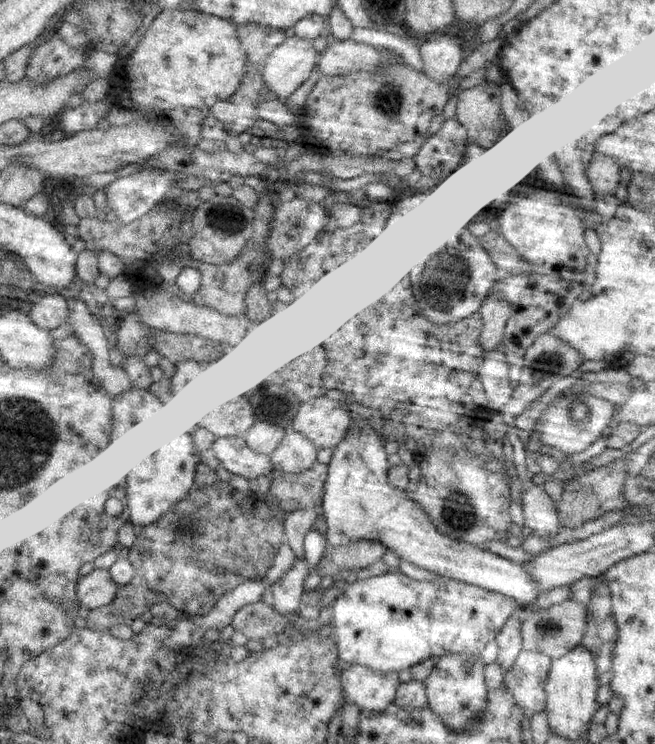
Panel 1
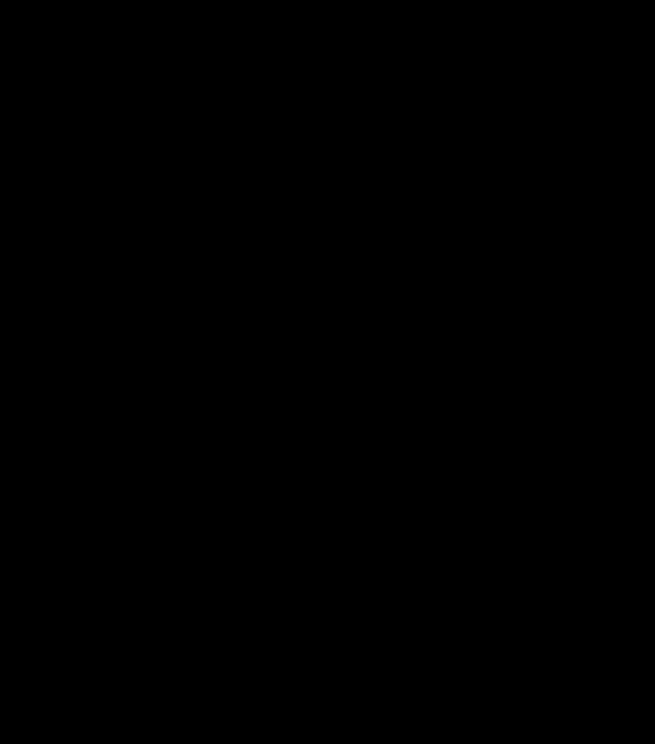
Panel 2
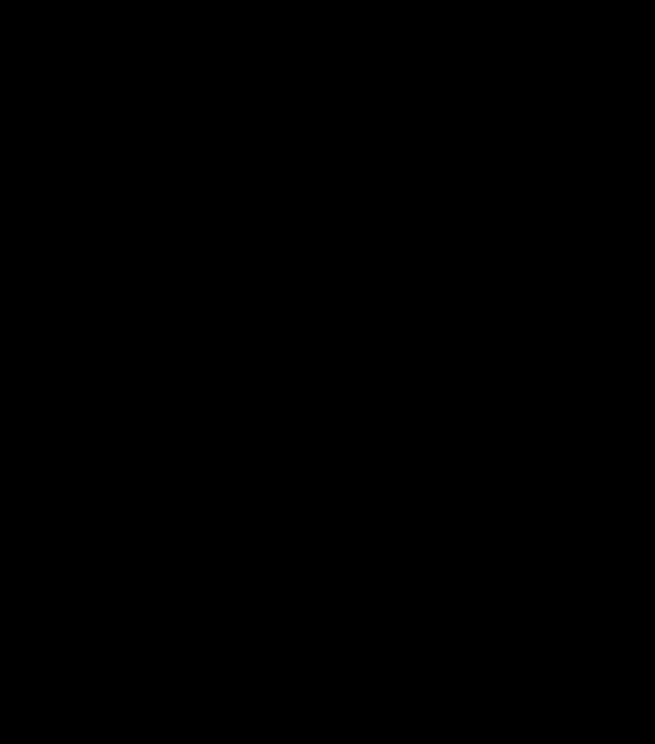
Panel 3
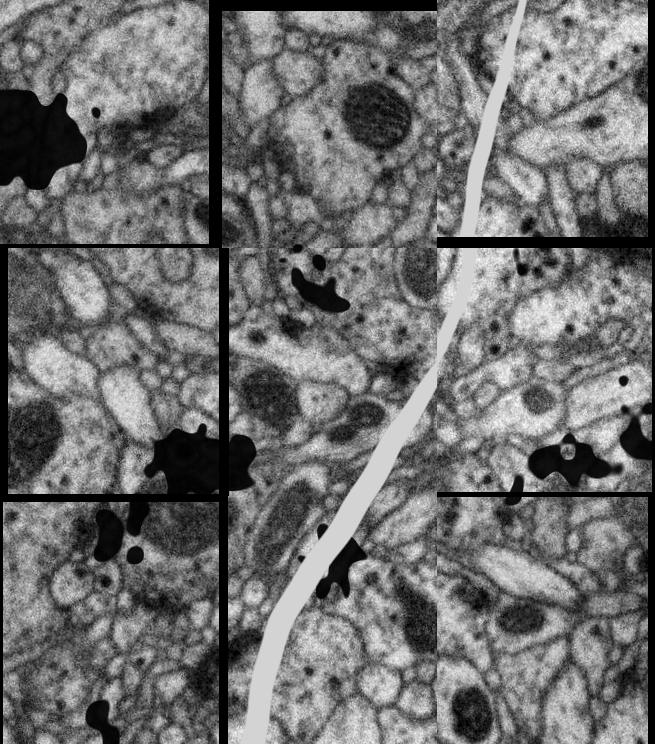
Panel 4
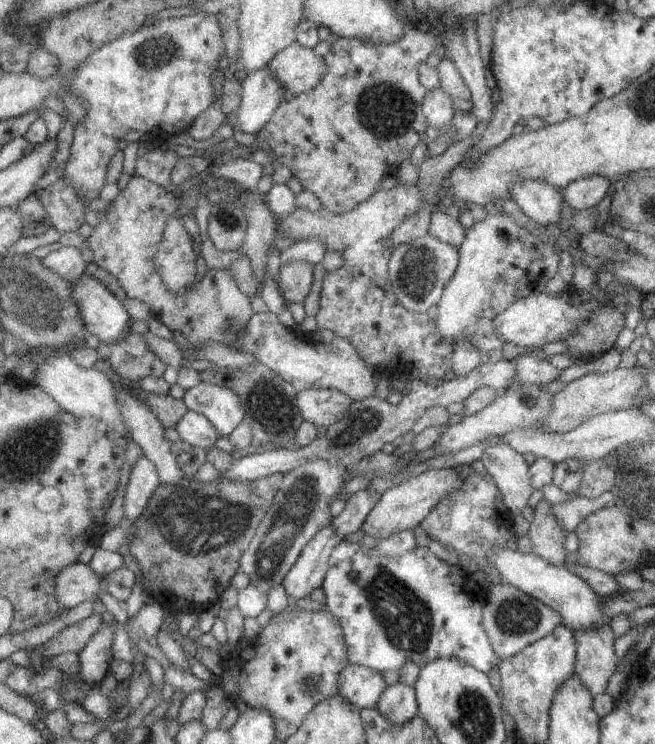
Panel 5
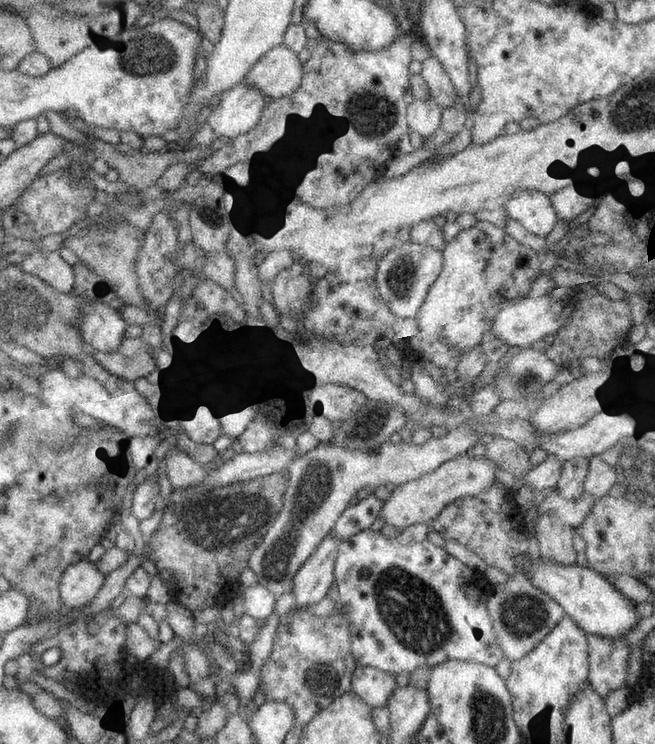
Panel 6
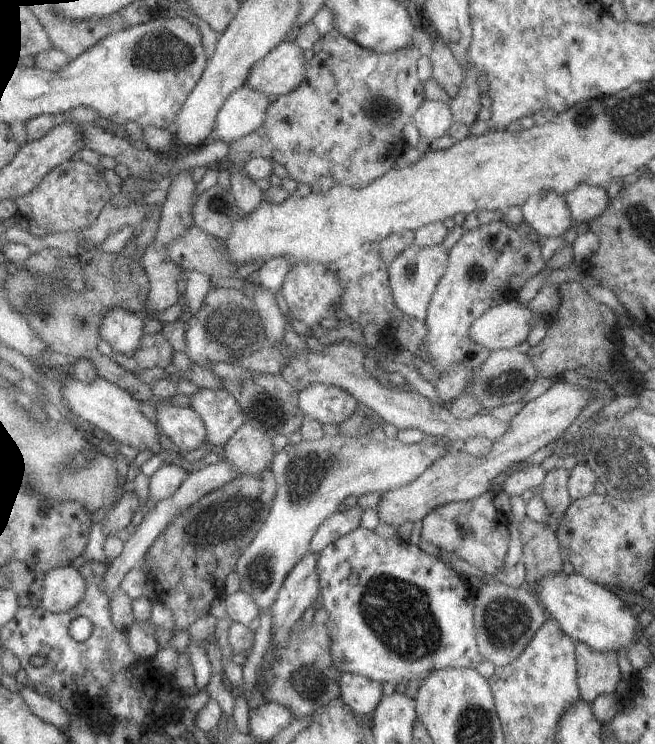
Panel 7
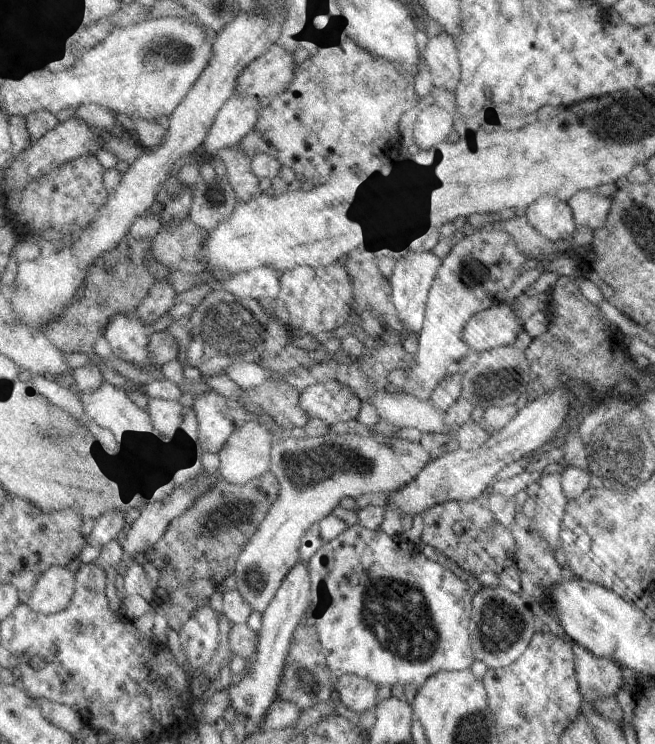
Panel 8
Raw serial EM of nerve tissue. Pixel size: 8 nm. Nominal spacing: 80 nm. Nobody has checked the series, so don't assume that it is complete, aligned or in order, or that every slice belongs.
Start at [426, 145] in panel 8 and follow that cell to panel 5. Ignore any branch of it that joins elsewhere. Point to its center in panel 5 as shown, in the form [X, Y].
[437, 107]

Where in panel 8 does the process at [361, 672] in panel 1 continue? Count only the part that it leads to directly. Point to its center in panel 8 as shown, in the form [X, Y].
[358, 694]

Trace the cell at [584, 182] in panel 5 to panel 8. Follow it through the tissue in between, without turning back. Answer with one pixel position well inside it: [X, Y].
[590, 211]

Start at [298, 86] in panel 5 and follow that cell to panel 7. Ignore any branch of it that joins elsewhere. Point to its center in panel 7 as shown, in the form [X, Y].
[281, 71]

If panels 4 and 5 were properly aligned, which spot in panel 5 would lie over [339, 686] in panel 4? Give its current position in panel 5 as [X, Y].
[321, 682]

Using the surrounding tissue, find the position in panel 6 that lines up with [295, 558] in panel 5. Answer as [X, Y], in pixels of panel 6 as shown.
[307, 554]

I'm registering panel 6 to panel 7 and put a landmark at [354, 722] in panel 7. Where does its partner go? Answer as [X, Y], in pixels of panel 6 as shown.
[366, 718]

